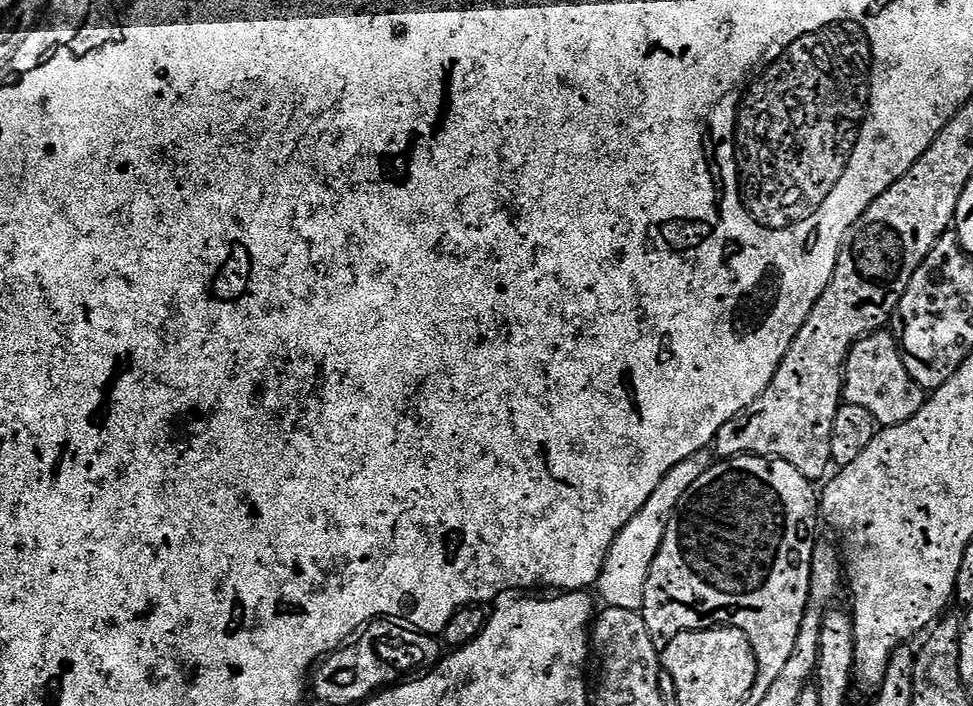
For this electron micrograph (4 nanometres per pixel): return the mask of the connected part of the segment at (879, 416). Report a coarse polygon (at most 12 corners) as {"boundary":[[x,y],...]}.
{"boundary":[[881,330],[853,348],[843,399],[877,425],[926,403],[898,340]]}

